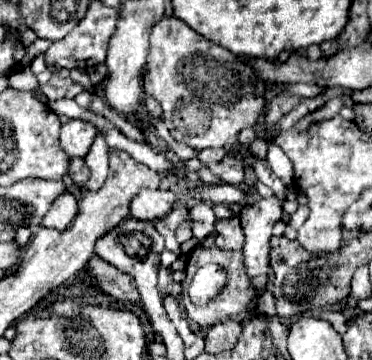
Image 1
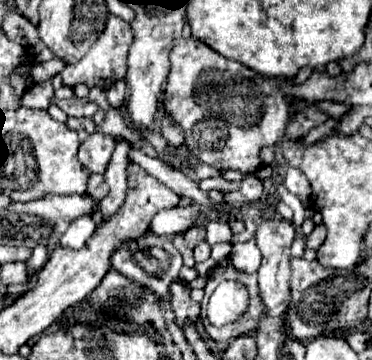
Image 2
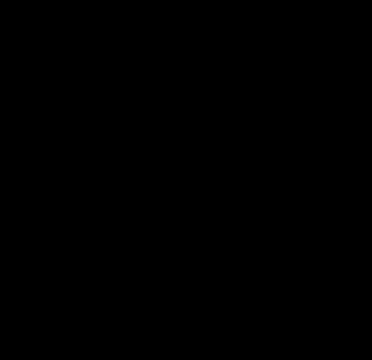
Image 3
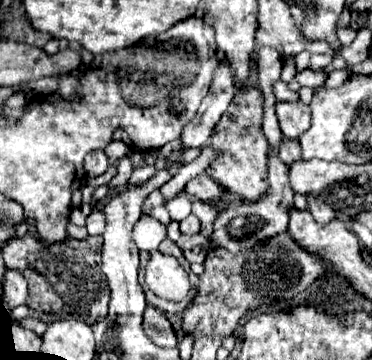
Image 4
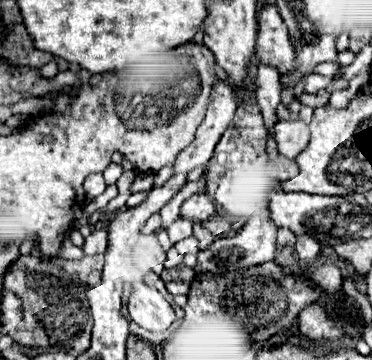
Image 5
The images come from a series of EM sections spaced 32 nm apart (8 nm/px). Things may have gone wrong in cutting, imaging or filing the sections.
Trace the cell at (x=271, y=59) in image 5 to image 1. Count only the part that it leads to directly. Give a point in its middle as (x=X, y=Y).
(x=87, y=46)

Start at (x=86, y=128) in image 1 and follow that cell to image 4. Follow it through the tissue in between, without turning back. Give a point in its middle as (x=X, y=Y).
(x=293, y=118)

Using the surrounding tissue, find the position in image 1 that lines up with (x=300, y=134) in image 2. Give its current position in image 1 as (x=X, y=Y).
(x=282, y=116)

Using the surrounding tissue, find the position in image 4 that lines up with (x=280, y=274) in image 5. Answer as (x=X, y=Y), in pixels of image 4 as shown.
(x=297, y=242)

